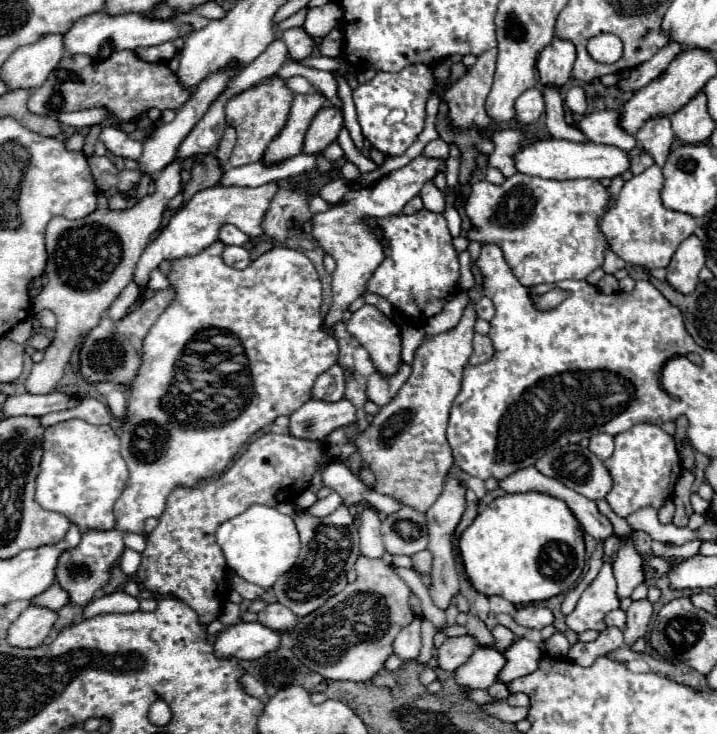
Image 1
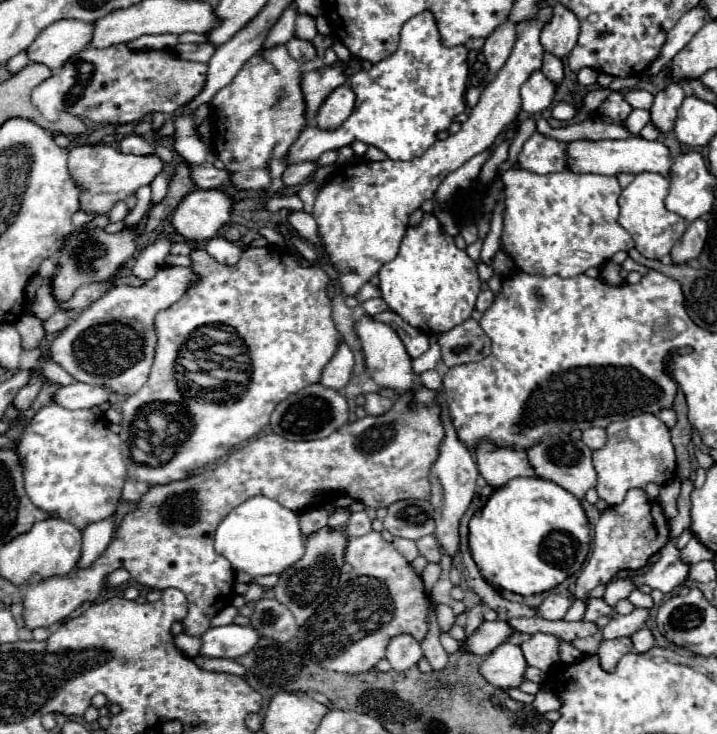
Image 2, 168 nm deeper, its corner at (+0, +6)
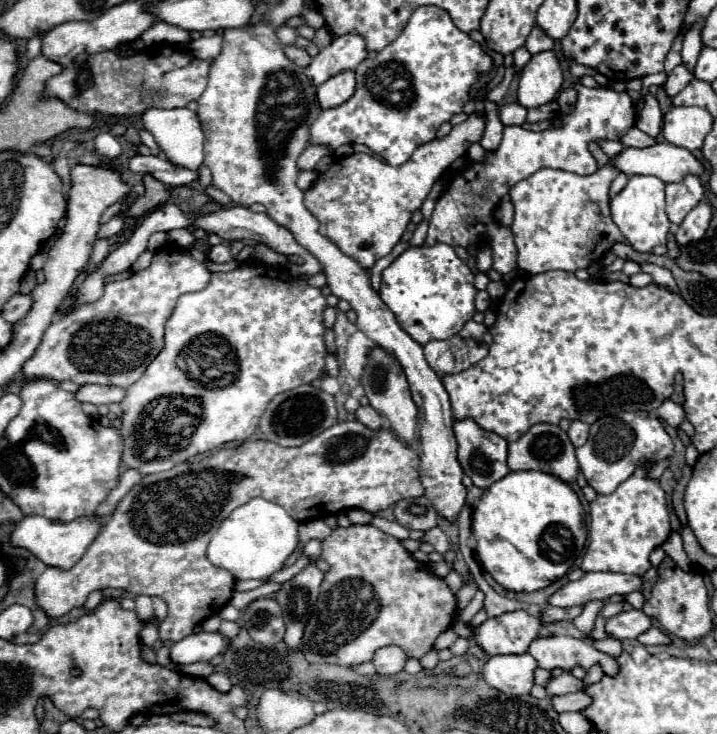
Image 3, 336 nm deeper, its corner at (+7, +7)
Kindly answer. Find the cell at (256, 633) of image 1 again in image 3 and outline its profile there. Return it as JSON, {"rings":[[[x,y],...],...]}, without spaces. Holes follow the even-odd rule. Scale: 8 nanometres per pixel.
{"rings":[[[197,633],[177,641],[171,647],[171,661],[177,665],[191,665],[199,661],[209,661],[217,653],[227,649],[227,639],[221,633]]]}

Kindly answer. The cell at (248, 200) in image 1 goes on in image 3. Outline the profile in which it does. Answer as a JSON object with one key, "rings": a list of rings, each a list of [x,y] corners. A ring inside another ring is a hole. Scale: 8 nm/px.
{"rings":[[[309,145],[309,147],[301,153],[301,157],[299,157],[299,161],[297,161],[297,167],[299,167],[299,169],[313,169],[315,163],[317,163],[321,157],[331,155],[331,153],[333,153],[333,149],[327,147],[327,145]]]}

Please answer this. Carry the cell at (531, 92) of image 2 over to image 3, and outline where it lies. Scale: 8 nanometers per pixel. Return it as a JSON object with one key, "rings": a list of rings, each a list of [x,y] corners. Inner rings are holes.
{"rings":[[[541,51],[521,71],[519,103],[527,109],[555,101],[563,83],[563,71],[555,51]]]}

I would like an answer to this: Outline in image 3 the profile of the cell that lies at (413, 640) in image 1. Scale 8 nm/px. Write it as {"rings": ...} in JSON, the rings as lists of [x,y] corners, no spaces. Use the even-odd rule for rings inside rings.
{"rings":[[[383,647],[377,649],[373,655],[373,665],[379,675],[395,675],[403,671],[407,655],[399,647]]]}

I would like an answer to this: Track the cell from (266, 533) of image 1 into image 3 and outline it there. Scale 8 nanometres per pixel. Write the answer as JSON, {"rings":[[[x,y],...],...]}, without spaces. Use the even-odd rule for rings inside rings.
{"rings":[[[261,497],[237,507],[217,529],[209,547],[207,559],[221,569],[227,569],[235,579],[265,579],[283,567],[283,561],[297,547],[299,523],[281,507]]]}

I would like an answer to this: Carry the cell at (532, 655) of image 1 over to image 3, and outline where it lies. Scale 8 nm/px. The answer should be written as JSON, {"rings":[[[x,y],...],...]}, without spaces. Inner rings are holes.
{"rings":[[[555,635],[555,637],[539,637],[539,641],[531,643],[529,653],[539,661],[543,669],[563,669],[571,671],[575,667],[589,669],[593,665],[601,665],[605,675],[617,675],[619,663],[597,651],[589,639],[583,637],[569,637],[569,635]],[[593,659],[593,661],[591,661]]]}

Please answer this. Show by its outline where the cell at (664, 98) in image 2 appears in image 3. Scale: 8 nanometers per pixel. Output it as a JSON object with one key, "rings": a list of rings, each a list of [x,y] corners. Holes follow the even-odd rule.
{"rings":[[[683,63],[677,65],[671,73],[669,73],[669,79],[665,83],[665,91],[669,97],[675,97],[679,91],[683,91],[693,79],[693,71],[689,71]]]}

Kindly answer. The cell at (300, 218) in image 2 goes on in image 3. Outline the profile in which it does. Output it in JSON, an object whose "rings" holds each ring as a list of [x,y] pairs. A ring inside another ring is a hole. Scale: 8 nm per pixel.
{"rings":[[[257,23],[243,29],[223,29],[223,49],[211,61],[209,83],[197,103],[199,109],[195,113],[205,133],[205,165],[213,173],[211,185],[227,193],[235,205],[249,207],[253,203],[263,203],[273,221],[287,225],[287,229],[295,233],[299,245],[323,265],[333,295],[345,299],[357,313],[357,327],[401,363],[415,403],[419,405],[419,479],[425,487],[425,497],[433,501],[439,515],[449,521],[457,519],[465,505],[467,489],[461,483],[463,469],[459,469],[459,461],[455,461],[449,395],[437,373],[425,361],[423,347],[399,327],[393,311],[371,287],[369,273],[317,231],[319,223],[303,205],[303,191],[295,185],[299,175],[297,159],[311,137],[309,127],[323,111],[317,103],[315,85],[301,67],[285,57],[275,29],[269,23]]]}

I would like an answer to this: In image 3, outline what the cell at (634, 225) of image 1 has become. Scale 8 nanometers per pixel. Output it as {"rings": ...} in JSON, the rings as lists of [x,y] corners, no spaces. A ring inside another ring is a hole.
{"rings":[[[629,177],[625,189],[611,199],[611,215],[615,225],[635,251],[649,253],[655,245],[667,243],[667,231],[671,229],[671,221],[665,213],[665,183],[659,177]]]}

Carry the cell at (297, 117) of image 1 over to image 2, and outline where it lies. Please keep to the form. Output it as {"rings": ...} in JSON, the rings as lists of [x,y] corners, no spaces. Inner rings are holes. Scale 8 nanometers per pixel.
{"rings":[[[342,62],[334,66],[324,66],[318,70],[312,70],[302,76],[302,92],[304,92],[304,102],[306,102],[306,120],[314,118],[320,104],[328,98],[332,90],[342,86],[348,78],[342,74]]]}

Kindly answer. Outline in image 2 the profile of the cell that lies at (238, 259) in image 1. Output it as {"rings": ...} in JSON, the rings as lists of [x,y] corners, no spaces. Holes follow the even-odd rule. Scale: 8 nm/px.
{"rings":[[[216,236],[216,238],[208,240],[204,248],[214,260],[218,260],[220,264],[228,264],[228,266],[236,264],[240,260],[240,254],[242,254],[240,246],[236,246],[234,242],[228,242],[222,236]]]}

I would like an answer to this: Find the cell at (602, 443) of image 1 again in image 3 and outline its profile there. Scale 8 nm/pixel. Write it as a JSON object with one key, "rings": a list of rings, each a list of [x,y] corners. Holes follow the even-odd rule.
{"rings":[[[571,421],[567,435],[575,447],[581,447],[589,437],[589,425],[585,425],[583,421]]]}

